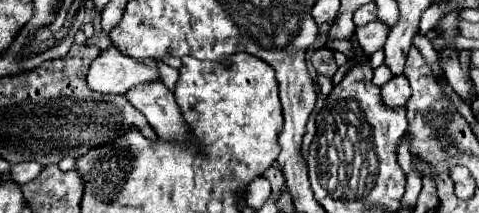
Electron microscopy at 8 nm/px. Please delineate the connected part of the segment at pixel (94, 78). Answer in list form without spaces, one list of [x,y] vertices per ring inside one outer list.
[[[115,45],[101,51],[101,55],[93,59],[87,73],[89,89],[113,95],[125,93],[129,91],[129,87],[145,83],[149,79],[159,79],[157,61],[155,59],[137,61],[129,55],[123,55]]]

